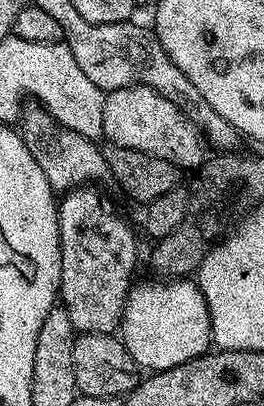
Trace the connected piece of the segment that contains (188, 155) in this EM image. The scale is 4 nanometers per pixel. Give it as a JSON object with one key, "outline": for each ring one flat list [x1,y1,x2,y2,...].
{"outline":[[127,86,105,93,102,104,103,137,122,148,134,148,134,152,146,152,146,156,158,156,179,166,181,171,196,172,206,161,206,142,200,130,166,96,158,96,148,86]]}

